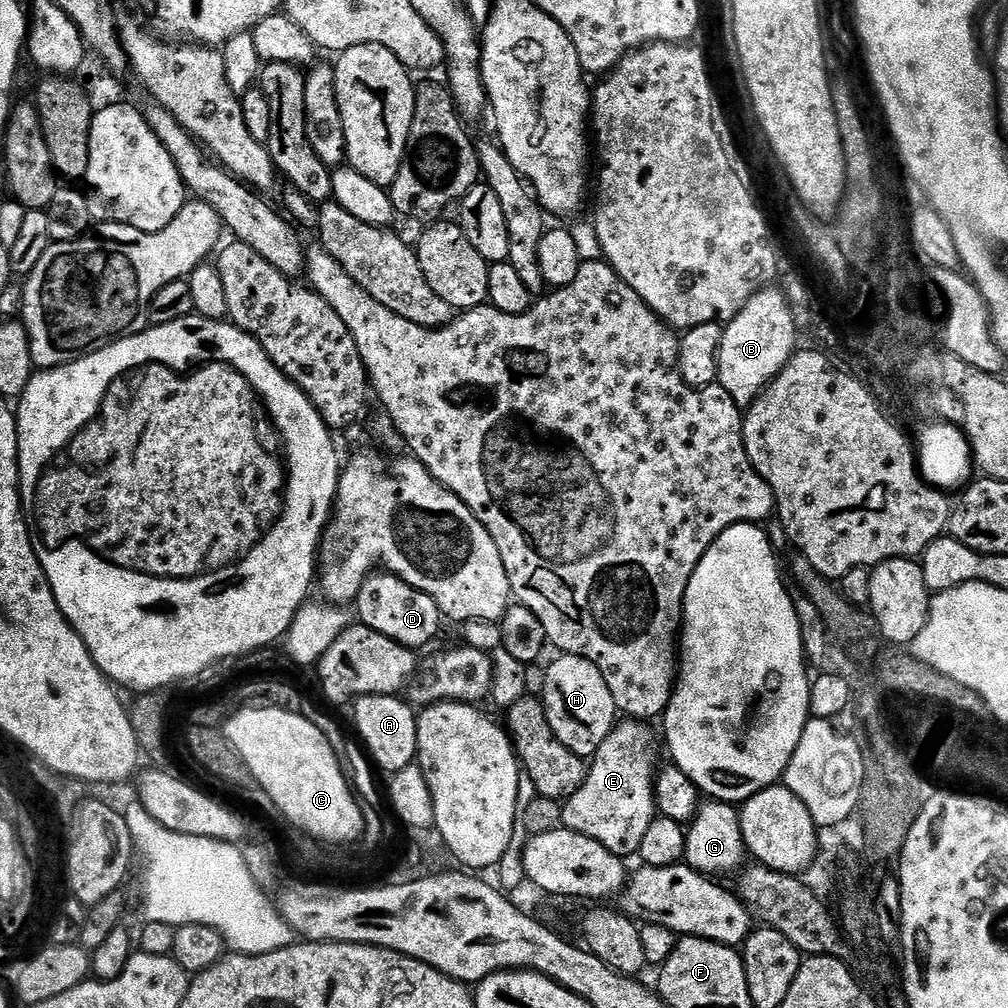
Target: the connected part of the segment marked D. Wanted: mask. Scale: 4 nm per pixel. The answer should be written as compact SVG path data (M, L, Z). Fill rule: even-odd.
M383 570L366 578L362 590L356 595L355 608L360 615L357 616L359 623L370 626L370 630L378 630L378 634L386 634L386 638L394 638L394 642L413 650L426 647L440 632L442 617L434 598L430 598L430 594L422 594L422 590Z

